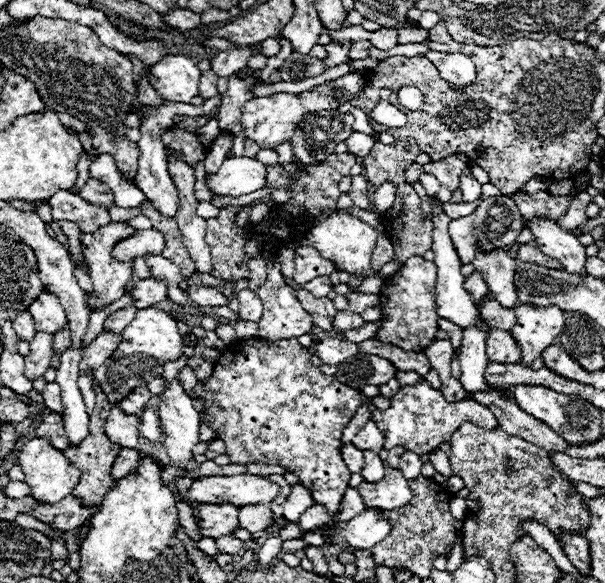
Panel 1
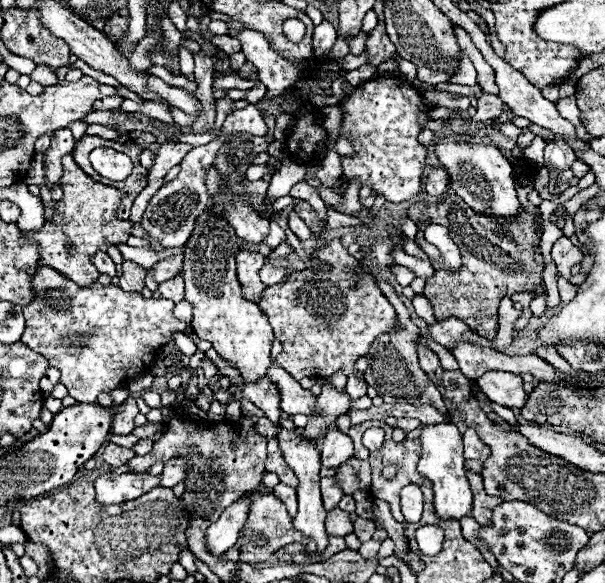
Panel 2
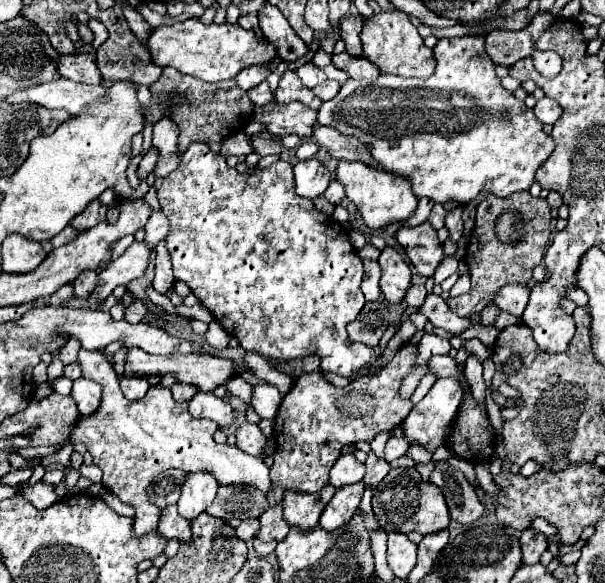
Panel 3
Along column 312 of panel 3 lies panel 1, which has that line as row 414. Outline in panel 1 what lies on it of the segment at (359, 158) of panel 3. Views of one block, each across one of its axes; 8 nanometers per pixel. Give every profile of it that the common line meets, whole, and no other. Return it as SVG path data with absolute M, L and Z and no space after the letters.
M142 384L142 386L140 386L140 388L136 388L130 396L126 396L126 400L122 400L122 402L120 402L120 408L122 408L126 414L142 416L150 398L152 398L152 394L150 394L148 386L144 386L144 384Z

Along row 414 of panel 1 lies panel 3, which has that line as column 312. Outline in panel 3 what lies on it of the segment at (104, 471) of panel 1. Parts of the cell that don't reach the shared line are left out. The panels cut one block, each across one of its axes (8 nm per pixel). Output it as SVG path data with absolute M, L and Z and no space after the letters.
M286 70L274 98L276 98L276 104L280 104L280 106L286 106L286 104L296 102L296 100L302 104L310 104L314 100L314 94L310 88L306 88L300 82L300 78L296 76L294 70Z

